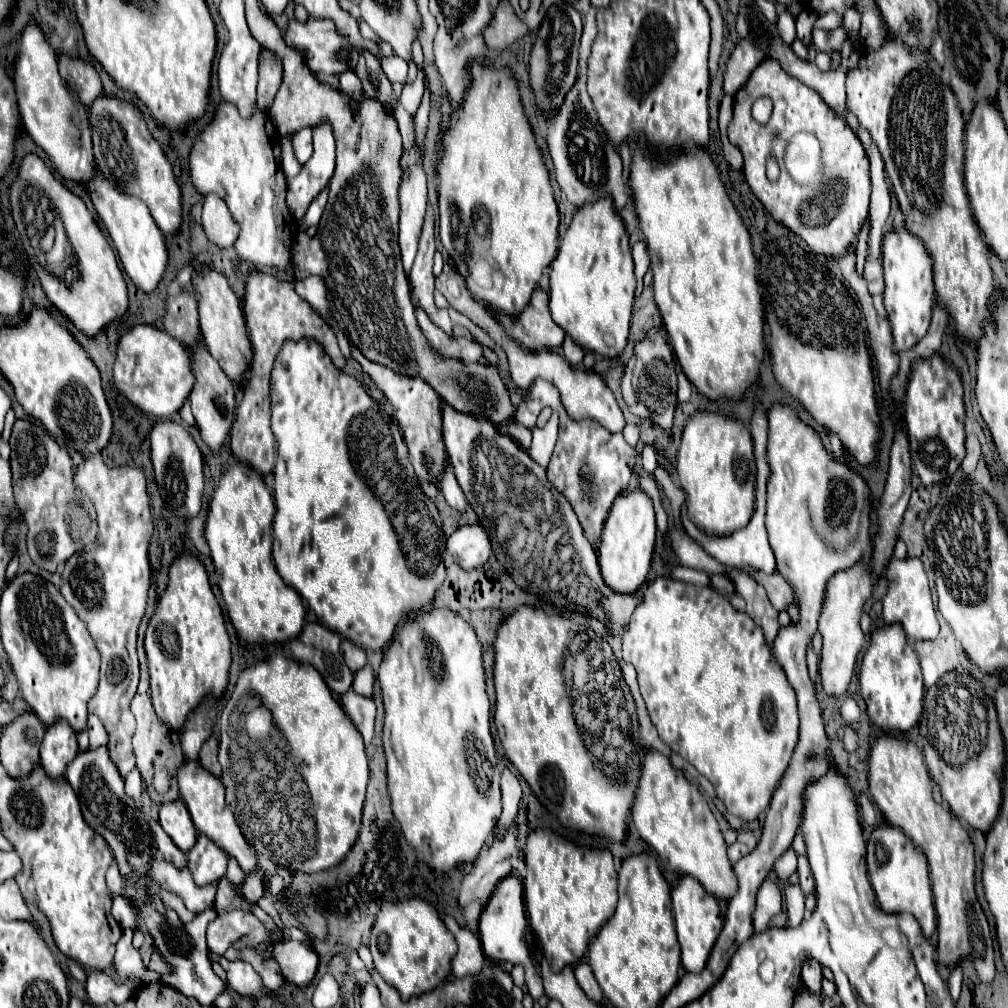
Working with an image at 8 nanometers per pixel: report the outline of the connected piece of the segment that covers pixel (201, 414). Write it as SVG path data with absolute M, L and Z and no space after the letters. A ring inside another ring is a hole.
M197 344L195 348L191 348L191 354L193 354L193 374L195 374L195 386L189 394L191 410L195 416L195 424L201 432L201 438L211 448L211 452L217 452L231 432L231 424L235 416L235 388L231 380L227 380L219 364L213 360L205 344Z

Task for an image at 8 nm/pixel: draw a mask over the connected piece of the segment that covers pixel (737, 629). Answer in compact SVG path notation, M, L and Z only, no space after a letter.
M659 576L653 582L649 582L641 592L643 592L643 600L641 600L639 608L635 608L635 612L631 614L631 620L627 624L627 632L623 632L623 660L633 664L637 670L639 688L641 688L641 694L645 698L649 716L651 716L653 724L657 726L661 740L671 750L675 750L683 760L693 764L697 768L697 772L703 774L713 784L717 796L727 806L727 810L745 822L753 822L753 820L757 820L757 816L761 812L767 810L771 794L775 792L775 788L777 788L777 784L779 784L779 780L781 780L781 776L783 776L783 772L791 760L793 748L797 746L797 740L799 740L799 716L797 716L795 692L793 692L785 672L777 664L775 656L771 654L771 648L767 646L765 636L763 636L763 630L755 624L755 620L751 620L751 616L747 616L741 610L735 610L713 588L709 588L709 586L697 588L695 584L687 584L687 582L679 582L679 580Z

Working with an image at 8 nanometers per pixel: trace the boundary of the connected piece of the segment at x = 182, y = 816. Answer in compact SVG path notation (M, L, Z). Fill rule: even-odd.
M175 800L175 802L167 802L161 806L159 812L159 822L163 826L163 830L171 836L171 840L183 850L189 852L197 840L197 830L191 822L189 810L185 808L183 800Z

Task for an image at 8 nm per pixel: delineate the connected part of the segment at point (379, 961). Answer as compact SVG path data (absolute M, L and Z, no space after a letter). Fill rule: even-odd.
M421 898L385 904L373 924L369 948L377 972L389 986L397 988L403 1000L421 996L445 982L451 974L451 958L457 954L455 938L441 922L437 910Z

